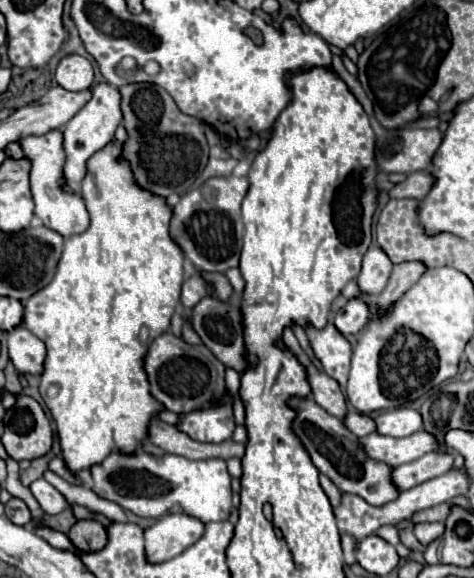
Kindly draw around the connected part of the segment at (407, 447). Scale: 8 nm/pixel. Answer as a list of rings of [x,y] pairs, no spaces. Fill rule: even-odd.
[[[419,430],[417,434],[411,434],[409,438],[389,438],[389,436],[373,432],[361,438],[361,444],[369,458],[385,462],[393,468],[413,462],[427,452],[439,450],[437,438],[433,438],[433,434],[425,434],[425,430]]]

